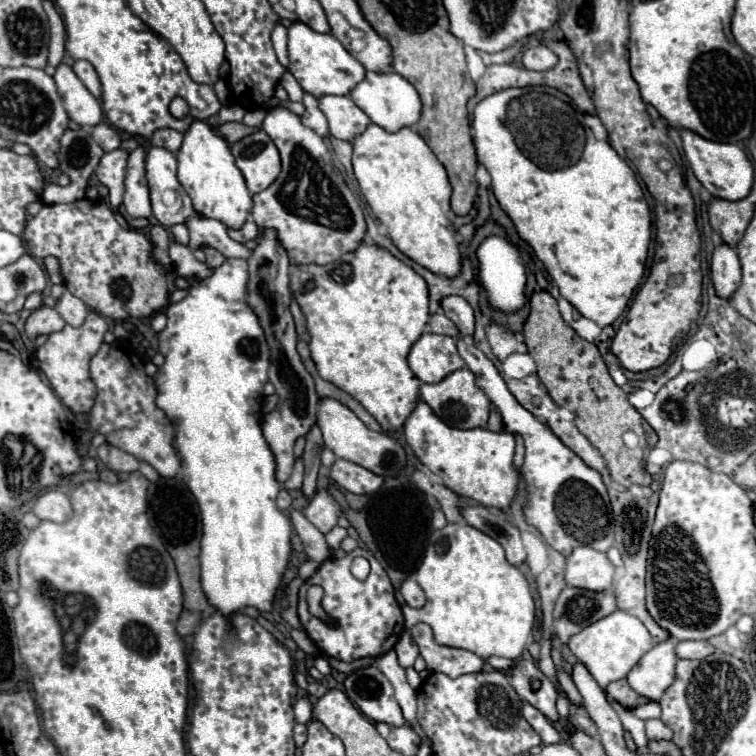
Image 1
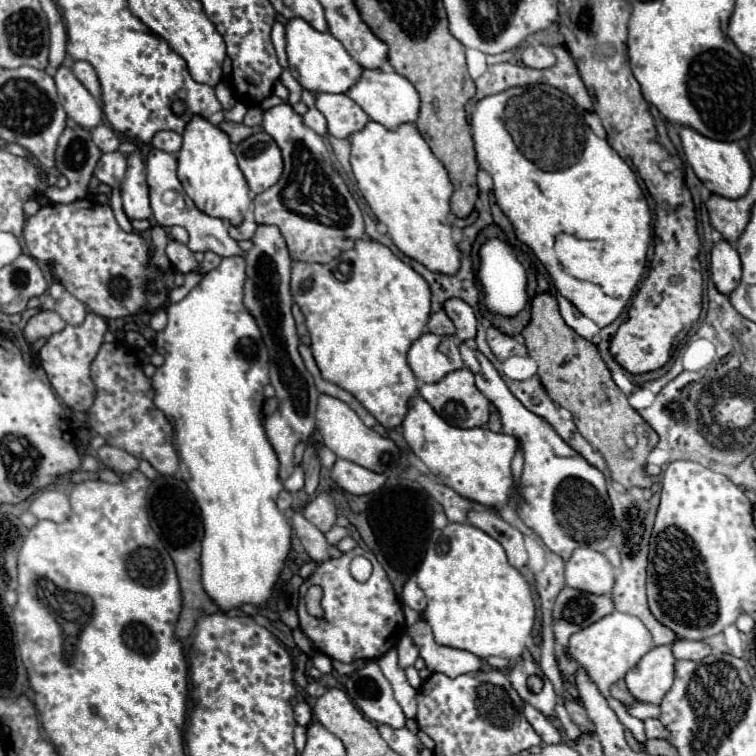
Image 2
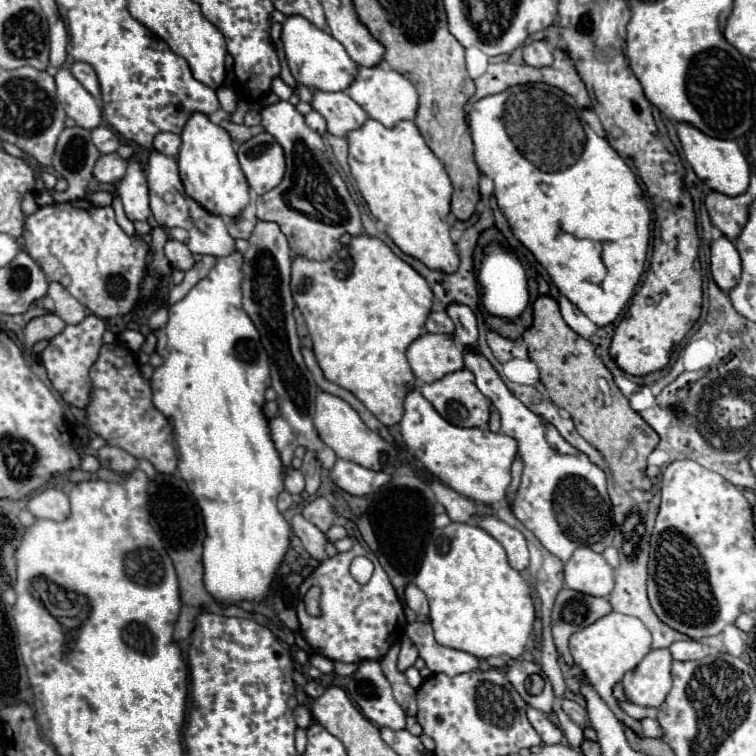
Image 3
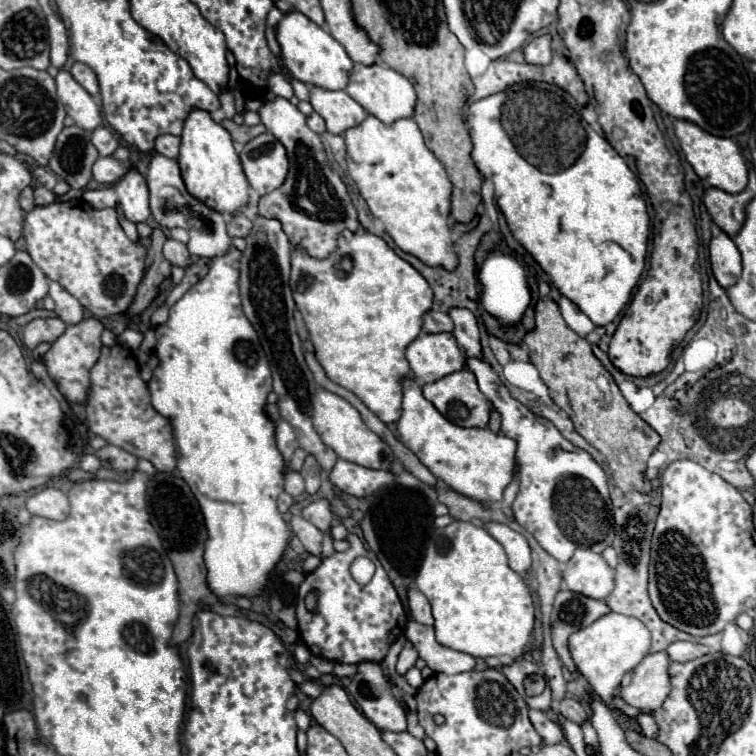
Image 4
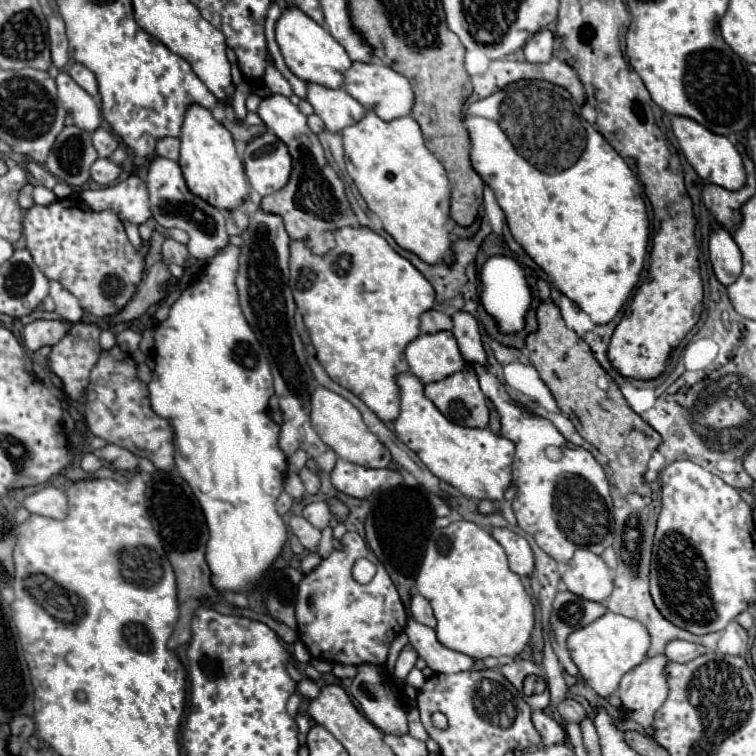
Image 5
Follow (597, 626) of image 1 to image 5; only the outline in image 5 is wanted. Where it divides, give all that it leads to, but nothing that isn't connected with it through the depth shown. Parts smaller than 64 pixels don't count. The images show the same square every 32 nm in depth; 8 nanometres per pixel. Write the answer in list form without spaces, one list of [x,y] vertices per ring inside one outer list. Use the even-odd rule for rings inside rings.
[[[606,612],[586,628],[580,628],[568,636],[568,650],[574,664],[578,666],[582,678],[602,698],[608,698],[618,688],[622,676],[646,658],[648,646],[650,636],[644,624],[614,612]]]

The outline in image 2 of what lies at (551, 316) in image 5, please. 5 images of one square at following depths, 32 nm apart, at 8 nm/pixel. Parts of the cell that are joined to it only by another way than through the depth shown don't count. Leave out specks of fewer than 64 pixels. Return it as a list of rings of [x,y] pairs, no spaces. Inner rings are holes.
[[[548,292],[534,296],[532,316],[522,336],[526,340],[528,356],[532,356],[538,364],[538,376],[548,396],[558,406],[574,414],[578,432],[604,456],[612,480],[628,488],[650,488],[652,480],[644,472],[644,466],[650,450],[658,444],[658,436],[650,428],[650,424],[628,404],[626,394],[614,384],[596,346],[564,324],[554,296],[550,296]],[[626,432],[634,432],[638,436],[638,444],[634,448],[628,448],[624,444]]]

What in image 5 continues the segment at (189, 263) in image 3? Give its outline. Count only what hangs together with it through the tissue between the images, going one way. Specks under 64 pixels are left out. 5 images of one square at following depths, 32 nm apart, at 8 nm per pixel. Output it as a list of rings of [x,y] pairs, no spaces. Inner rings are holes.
[[[166,238],[164,246],[162,246],[162,256],[168,262],[174,262],[178,266],[184,266],[184,262],[188,260],[188,250],[186,250],[184,244],[180,244],[180,242],[172,240],[172,238]]]

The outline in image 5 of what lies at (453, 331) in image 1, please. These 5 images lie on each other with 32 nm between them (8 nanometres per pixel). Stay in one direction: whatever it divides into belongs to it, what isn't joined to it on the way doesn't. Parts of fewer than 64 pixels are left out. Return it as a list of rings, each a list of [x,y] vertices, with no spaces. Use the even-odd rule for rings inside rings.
[[[428,310],[422,314],[422,332],[442,332],[442,330],[452,330],[452,318],[446,316],[444,312]]]

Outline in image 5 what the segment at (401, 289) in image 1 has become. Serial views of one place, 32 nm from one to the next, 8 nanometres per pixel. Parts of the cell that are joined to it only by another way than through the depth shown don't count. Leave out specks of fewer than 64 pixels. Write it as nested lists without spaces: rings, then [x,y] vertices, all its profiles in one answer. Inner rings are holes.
[[[360,226],[336,230],[336,248],[326,256],[312,254],[302,240],[290,242],[290,288],[316,348],[316,358],[328,376],[364,400],[380,420],[394,422],[400,414],[396,376],[408,372],[404,348],[420,334],[420,316],[434,304],[434,292],[428,280],[380,234]]]

